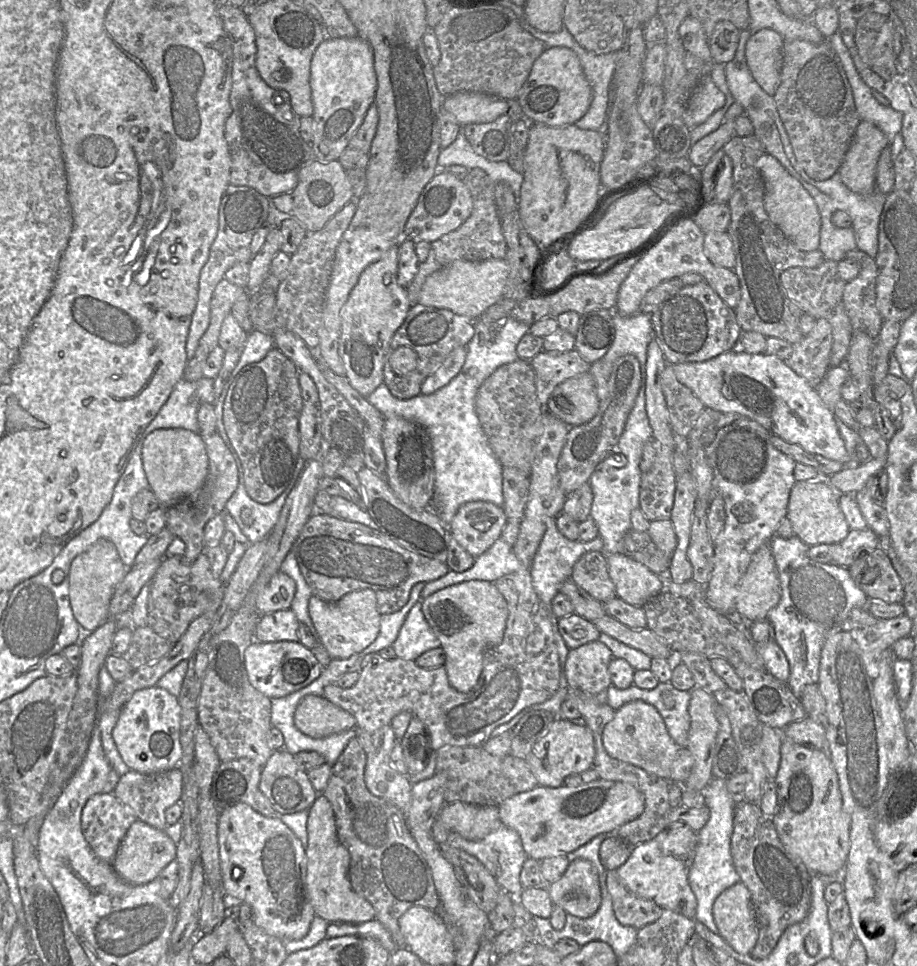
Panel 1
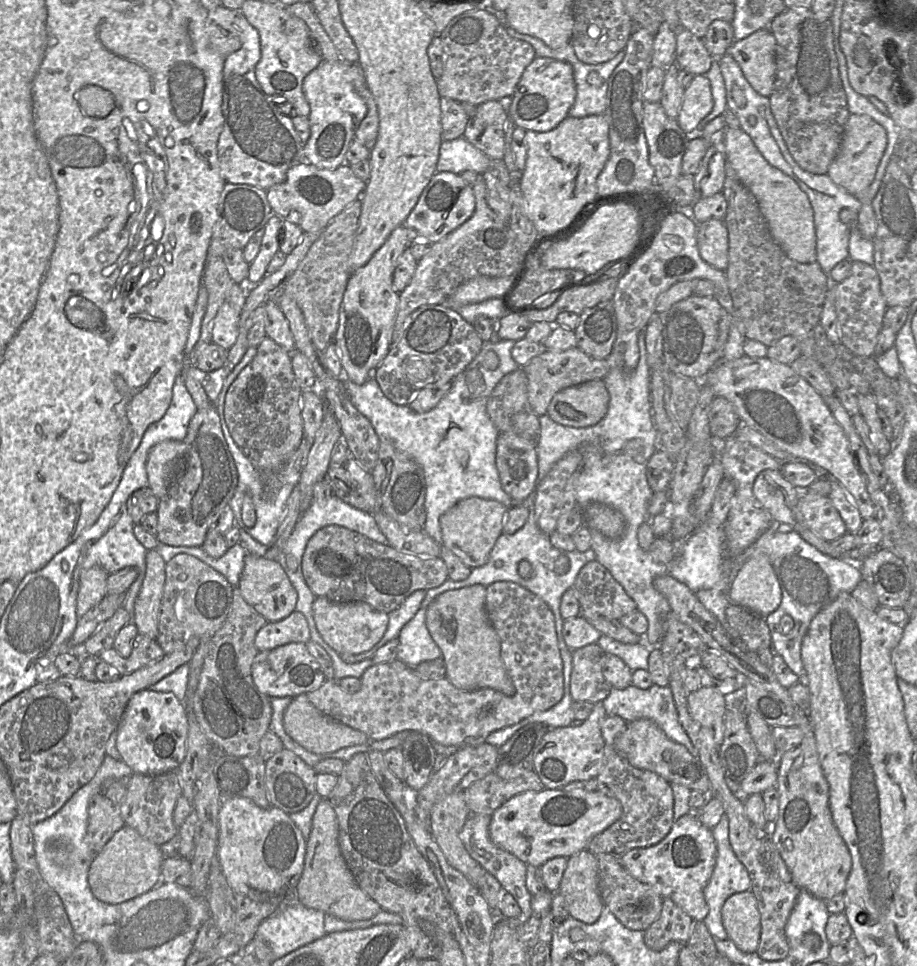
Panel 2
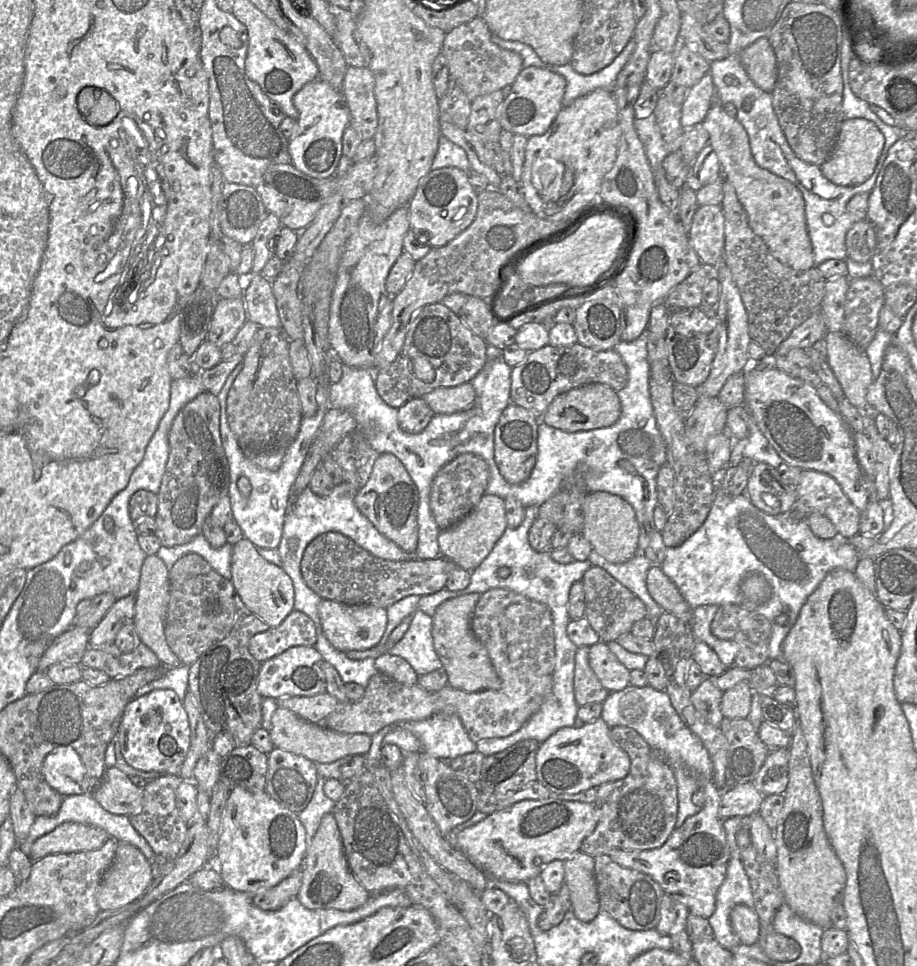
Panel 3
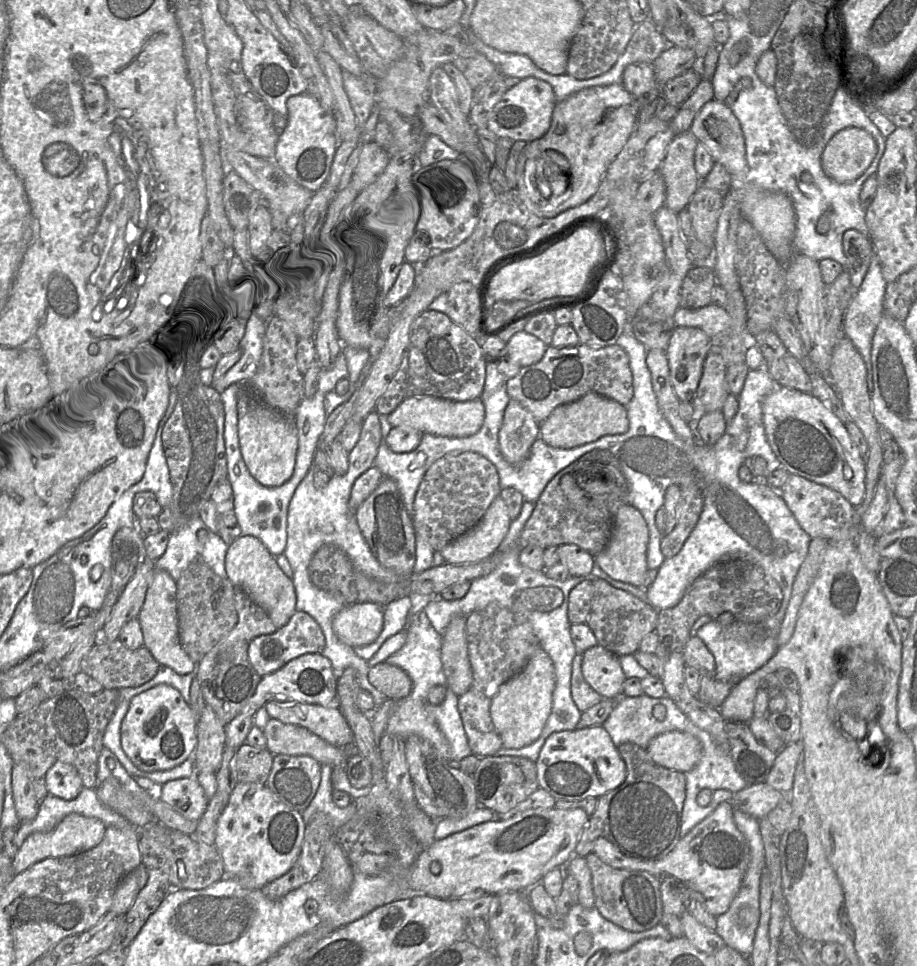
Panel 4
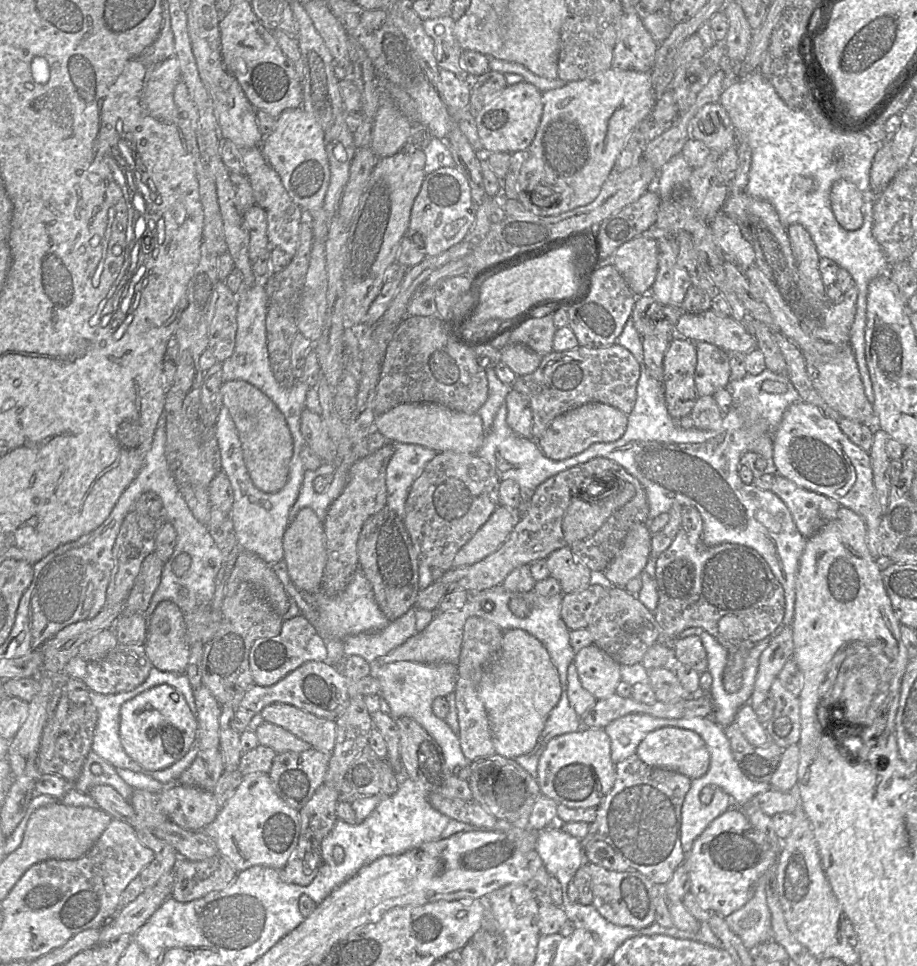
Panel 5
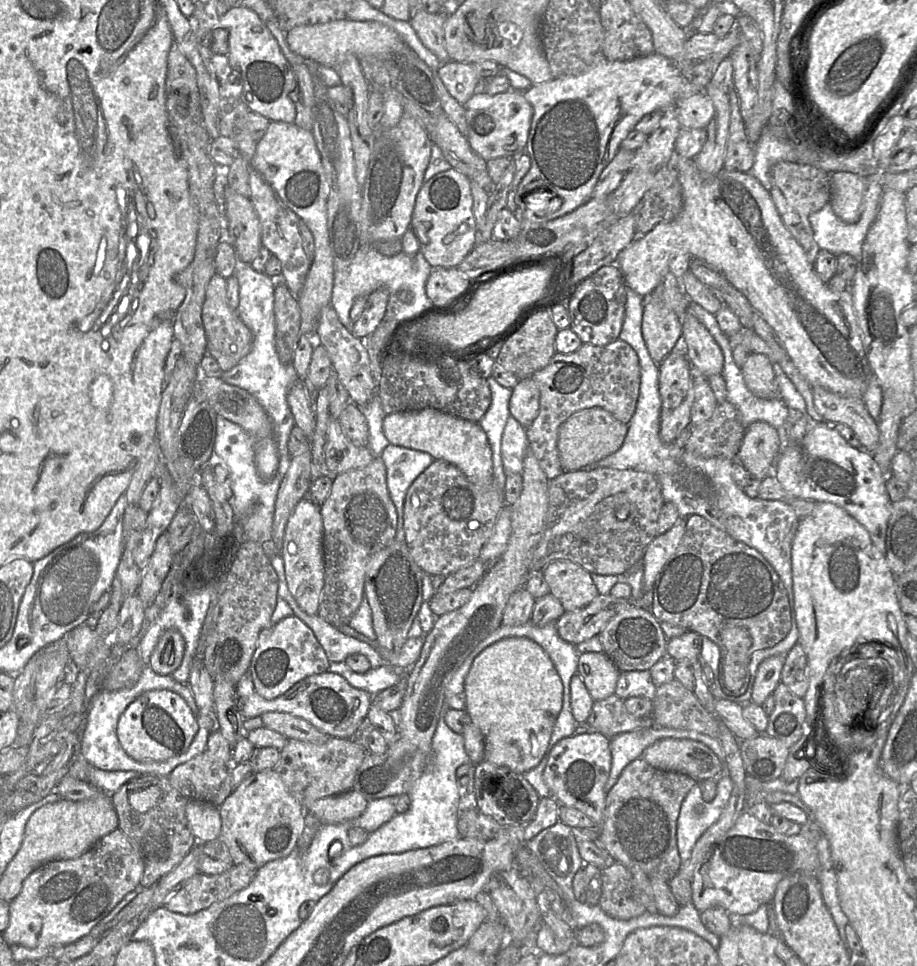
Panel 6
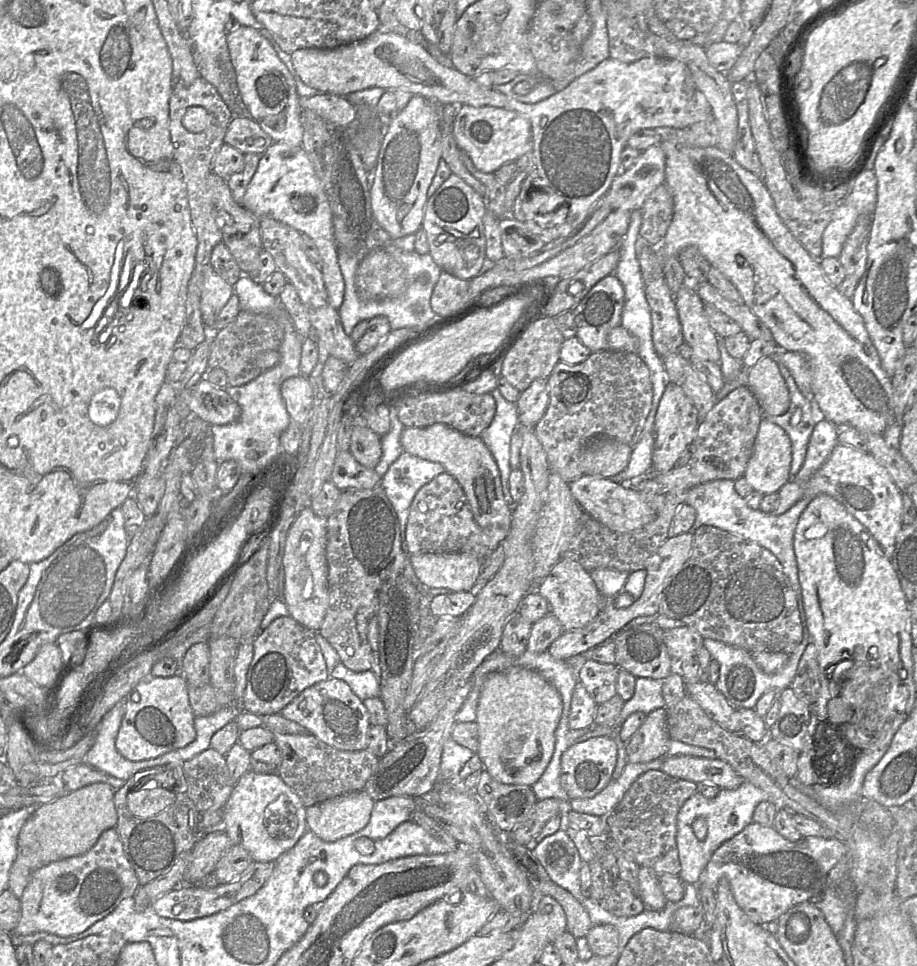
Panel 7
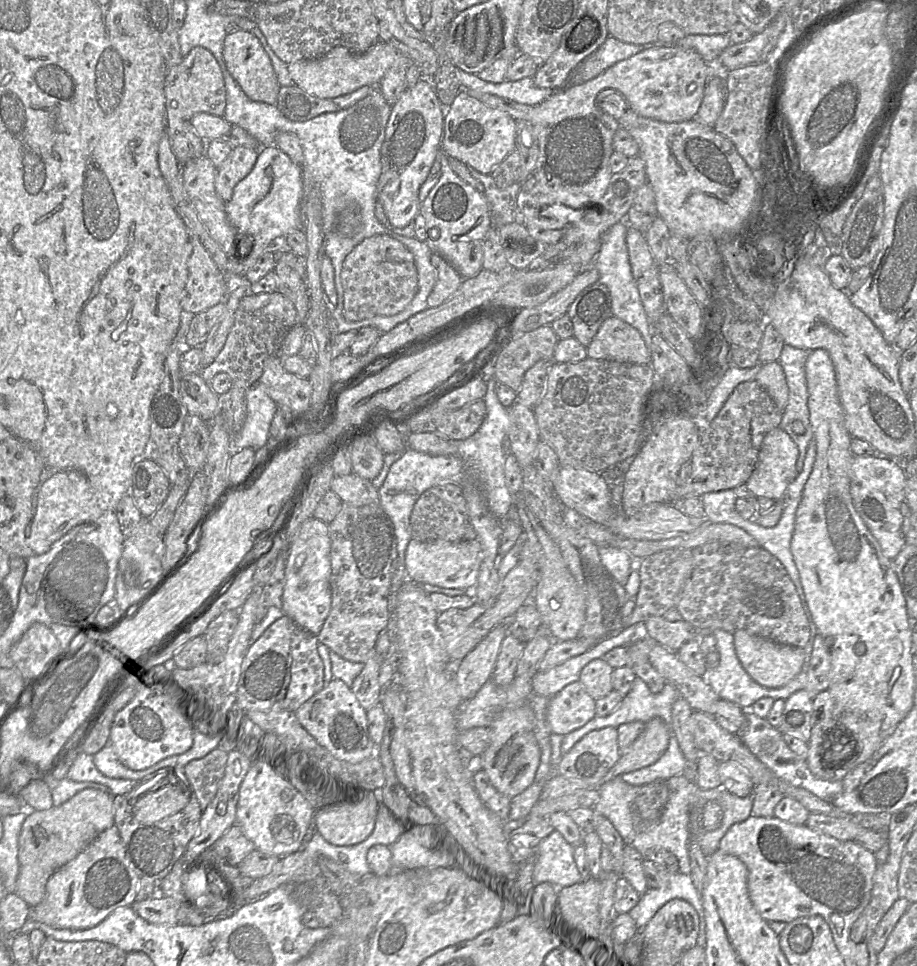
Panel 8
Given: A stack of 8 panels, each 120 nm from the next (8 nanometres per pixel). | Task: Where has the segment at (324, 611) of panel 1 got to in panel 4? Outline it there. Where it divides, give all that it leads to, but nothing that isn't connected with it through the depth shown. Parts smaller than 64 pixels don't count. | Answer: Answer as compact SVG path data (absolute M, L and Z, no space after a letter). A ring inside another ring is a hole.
M375 603L346 605L333 618L336 636L353 648L373 643L383 628L383 608Z

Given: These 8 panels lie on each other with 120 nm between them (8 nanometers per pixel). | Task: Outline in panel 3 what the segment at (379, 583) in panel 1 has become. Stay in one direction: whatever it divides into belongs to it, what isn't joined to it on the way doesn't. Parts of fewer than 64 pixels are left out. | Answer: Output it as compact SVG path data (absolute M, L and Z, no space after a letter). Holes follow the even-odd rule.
M335 531L314 538L304 551L301 573L307 586L323 599L346 605L373 605L388 608L410 595L420 597L446 587L451 561L441 556L421 560L393 561L378 558L349 537Z

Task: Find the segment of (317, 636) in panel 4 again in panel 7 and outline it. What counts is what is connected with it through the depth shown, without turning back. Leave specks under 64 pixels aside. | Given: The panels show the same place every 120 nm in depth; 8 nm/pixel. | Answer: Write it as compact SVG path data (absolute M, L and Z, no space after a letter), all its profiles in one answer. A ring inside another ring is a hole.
M289 616L276 618L254 639L254 655L247 672L243 711L264 716L278 714L306 688L329 677L315 632Z

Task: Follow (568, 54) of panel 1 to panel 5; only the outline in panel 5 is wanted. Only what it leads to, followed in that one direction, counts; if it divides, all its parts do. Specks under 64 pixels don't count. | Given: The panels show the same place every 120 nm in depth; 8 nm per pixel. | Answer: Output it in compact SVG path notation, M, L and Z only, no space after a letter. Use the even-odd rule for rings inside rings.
M527 81L507 85L474 116L484 153L512 154L528 149L535 137L542 113L542 92L536 86Z

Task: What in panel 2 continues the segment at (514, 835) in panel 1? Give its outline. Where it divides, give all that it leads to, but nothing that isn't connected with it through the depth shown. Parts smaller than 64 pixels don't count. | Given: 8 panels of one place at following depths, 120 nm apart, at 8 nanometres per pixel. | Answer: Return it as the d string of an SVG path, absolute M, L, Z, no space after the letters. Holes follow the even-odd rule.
M471 814L470 817L466 820L463 828L459 832L459 839L462 841L466 851L468 854L487 872L493 875L496 880L500 883L503 889L509 892L513 898L518 903L521 909L521 915L517 919L508 919L513 920L516 923L522 923L527 921L533 914L531 908L531 898L532 895L526 889L526 864L519 860L517 857L512 855L511 853L507 852L506 850L502 849L501 847L497 846L492 842L489 836L489 825L490 825L491 815L486 814Z

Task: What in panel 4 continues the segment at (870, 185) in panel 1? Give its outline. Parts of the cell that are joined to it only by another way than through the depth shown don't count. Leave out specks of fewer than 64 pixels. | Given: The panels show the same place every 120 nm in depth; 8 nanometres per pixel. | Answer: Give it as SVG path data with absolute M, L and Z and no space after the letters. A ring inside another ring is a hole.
M857 127L844 128L825 147L822 169L837 183L851 183L866 171L876 153L877 145L871 134ZM856 229L845 231L842 244L847 259L845 270L849 273L852 288L856 292L875 256L875 249L869 235L864 235Z

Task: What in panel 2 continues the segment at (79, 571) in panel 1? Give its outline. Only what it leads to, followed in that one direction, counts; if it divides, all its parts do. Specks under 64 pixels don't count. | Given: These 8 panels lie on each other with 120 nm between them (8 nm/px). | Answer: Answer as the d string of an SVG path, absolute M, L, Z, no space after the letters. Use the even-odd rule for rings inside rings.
M97 566L82 570L76 599L78 618L95 607L107 595L108 576L105 570Z

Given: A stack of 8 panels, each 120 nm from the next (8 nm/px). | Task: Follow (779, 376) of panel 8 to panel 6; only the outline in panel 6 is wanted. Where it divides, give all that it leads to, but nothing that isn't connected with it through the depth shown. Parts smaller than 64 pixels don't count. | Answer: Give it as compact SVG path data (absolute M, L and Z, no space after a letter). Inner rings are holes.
M751 353L741 368L747 388L758 398L773 399L779 395L779 386L773 363L764 354Z

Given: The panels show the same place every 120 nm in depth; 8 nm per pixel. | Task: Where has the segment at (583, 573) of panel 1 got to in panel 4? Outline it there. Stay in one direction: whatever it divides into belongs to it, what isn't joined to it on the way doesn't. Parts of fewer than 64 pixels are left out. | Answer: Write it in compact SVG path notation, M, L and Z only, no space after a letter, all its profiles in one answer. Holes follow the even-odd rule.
M601 578L593 580L593 598L587 625L594 633L599 645L618 657L633 655L639 650L642 639L656 631L657 613L649 603L627 591L613 587Z

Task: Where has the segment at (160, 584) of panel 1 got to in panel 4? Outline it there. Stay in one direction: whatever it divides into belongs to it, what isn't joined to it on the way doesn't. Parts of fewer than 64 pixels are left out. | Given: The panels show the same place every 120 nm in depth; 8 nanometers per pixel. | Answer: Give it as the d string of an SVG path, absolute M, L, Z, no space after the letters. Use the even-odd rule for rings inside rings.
M193 561L176 581L178 633L182 648L194 663L199 663L220 640L237 624L238 615L234 604L235 587L231 581L221 578L204 561Z

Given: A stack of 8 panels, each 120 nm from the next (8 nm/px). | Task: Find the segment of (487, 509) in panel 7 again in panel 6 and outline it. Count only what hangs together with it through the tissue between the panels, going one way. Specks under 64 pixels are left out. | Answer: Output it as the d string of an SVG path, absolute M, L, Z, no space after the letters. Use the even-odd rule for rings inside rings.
M425 408L387 414L383 420L383 432L393 445L422 451L435 460L443 460L456 466L476 485L493 483L492 451L486 433L477 422L434 408Z

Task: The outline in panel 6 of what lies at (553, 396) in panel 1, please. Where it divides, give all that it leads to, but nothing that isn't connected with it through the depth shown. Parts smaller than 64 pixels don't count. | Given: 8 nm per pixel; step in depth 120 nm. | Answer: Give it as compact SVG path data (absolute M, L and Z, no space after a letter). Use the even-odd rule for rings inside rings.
M593 407L580 410L559 428L557 447L564 471L578 471L618 451L627 435L628 425L615 419L606 410Z

